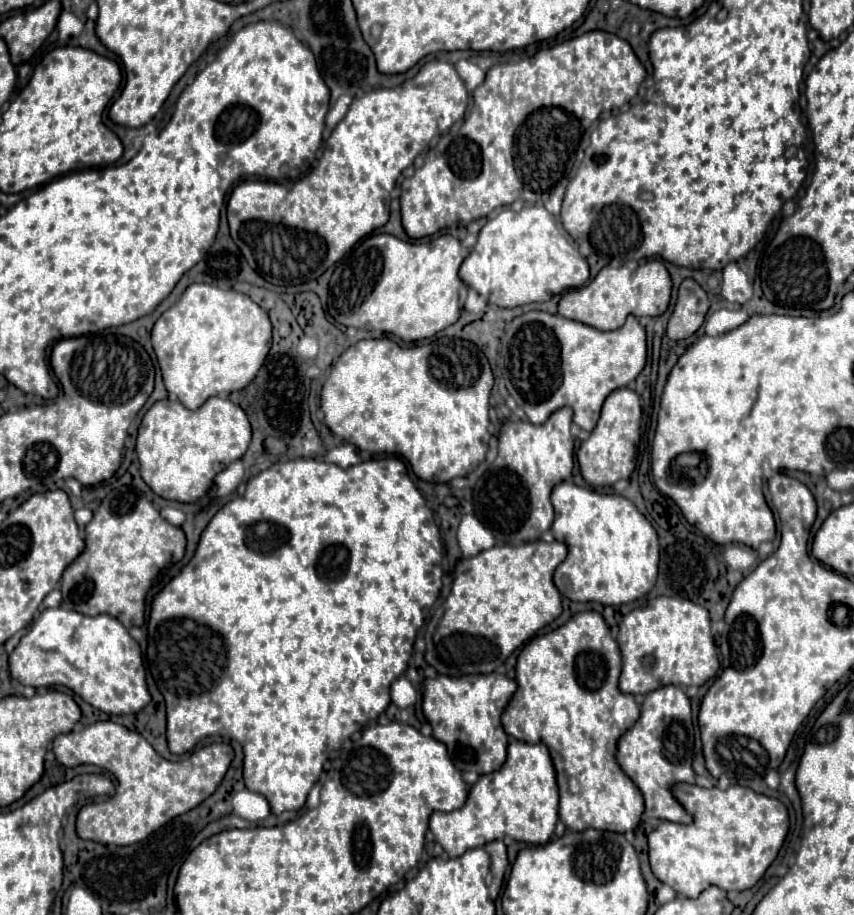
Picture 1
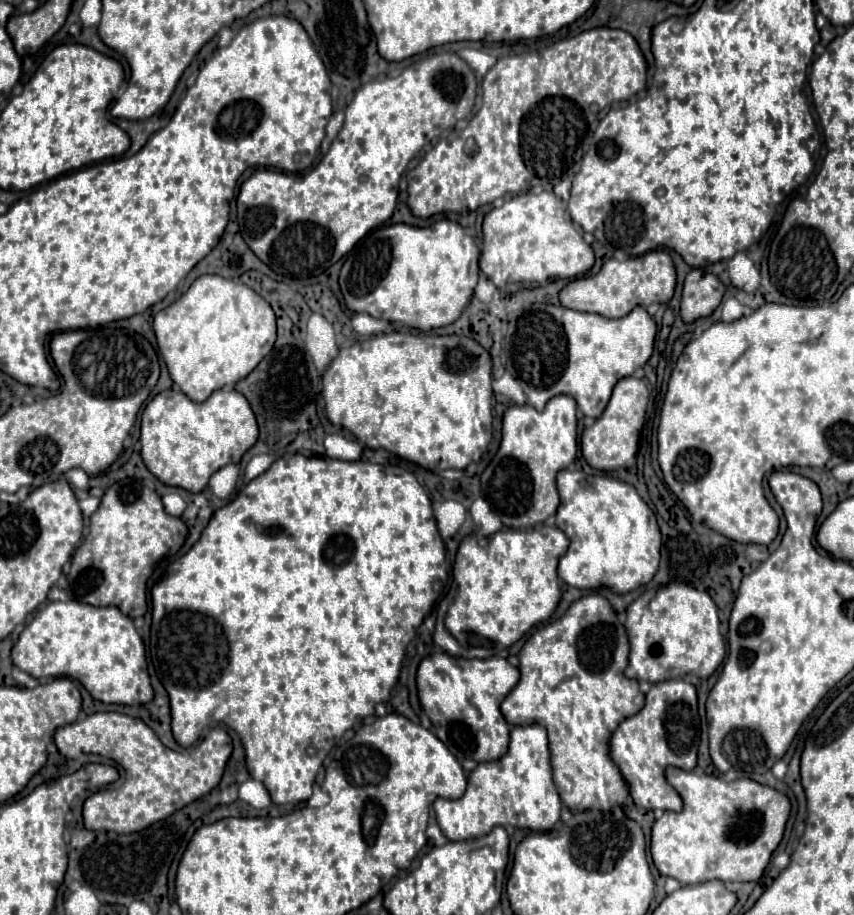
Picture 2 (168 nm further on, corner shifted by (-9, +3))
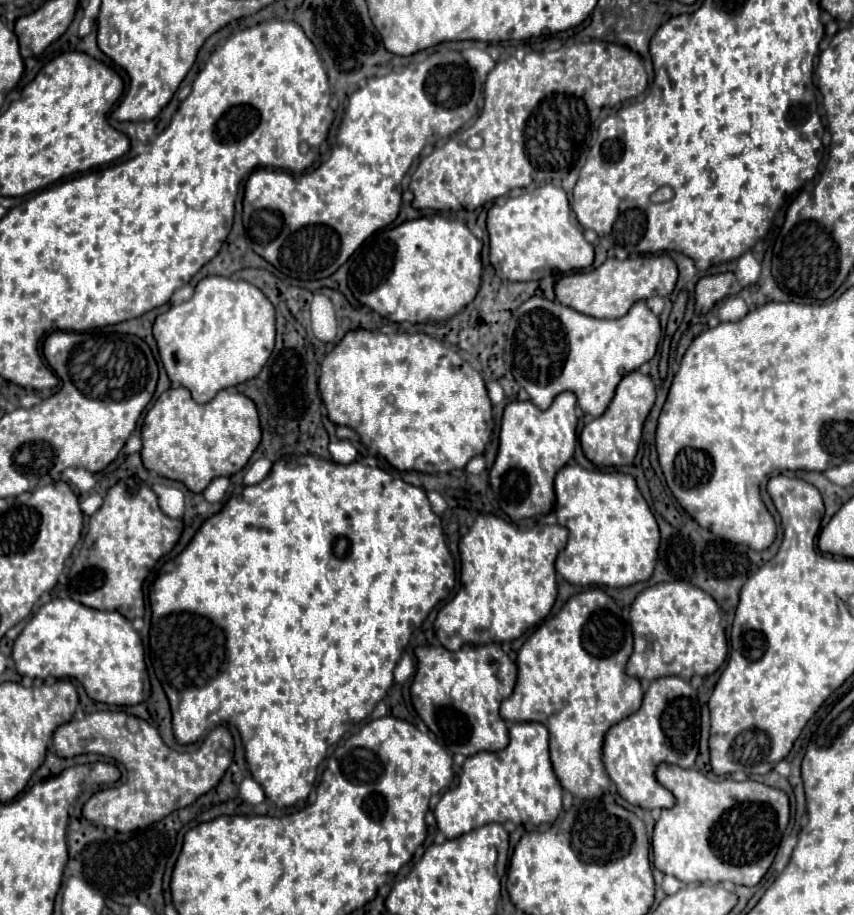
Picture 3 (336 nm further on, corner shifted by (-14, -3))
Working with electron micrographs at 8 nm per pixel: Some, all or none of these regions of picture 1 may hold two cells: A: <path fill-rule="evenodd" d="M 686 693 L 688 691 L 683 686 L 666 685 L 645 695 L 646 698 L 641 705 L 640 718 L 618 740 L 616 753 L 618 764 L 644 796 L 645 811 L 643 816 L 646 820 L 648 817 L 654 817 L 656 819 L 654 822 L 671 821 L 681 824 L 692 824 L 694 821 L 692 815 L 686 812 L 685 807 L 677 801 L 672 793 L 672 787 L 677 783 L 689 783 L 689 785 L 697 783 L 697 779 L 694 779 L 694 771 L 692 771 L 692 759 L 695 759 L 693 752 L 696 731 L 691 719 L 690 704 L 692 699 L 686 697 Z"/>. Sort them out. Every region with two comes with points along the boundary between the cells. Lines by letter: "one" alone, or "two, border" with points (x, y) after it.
A: one

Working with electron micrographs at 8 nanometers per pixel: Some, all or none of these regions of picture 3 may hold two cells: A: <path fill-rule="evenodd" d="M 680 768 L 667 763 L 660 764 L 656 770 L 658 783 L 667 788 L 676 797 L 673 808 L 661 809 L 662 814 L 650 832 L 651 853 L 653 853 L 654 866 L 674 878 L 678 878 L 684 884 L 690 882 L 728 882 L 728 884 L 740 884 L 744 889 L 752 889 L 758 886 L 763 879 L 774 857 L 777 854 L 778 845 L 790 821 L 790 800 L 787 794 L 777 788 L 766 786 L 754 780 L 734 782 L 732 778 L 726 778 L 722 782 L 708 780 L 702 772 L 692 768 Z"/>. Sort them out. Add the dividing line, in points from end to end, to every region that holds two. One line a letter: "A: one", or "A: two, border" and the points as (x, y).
A: one

